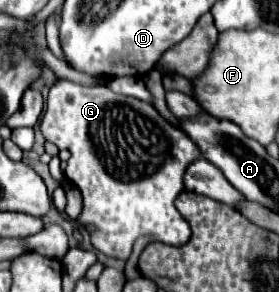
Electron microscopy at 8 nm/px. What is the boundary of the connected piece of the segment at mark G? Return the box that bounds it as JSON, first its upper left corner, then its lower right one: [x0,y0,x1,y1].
[41,79,199,261]

